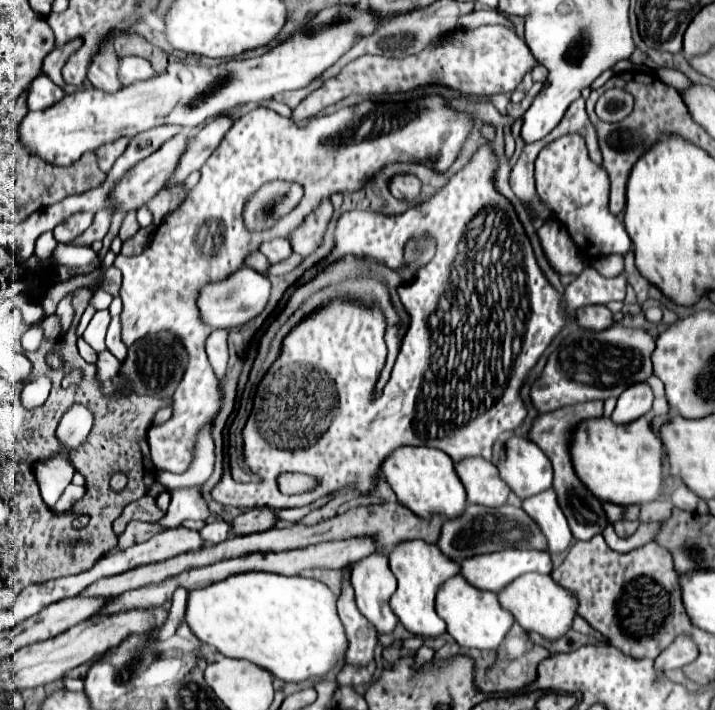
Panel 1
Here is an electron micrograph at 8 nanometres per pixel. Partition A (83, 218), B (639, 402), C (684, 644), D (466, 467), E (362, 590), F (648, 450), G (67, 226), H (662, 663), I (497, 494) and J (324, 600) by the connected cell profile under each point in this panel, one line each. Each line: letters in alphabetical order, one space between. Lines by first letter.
A G
B
C H
D I
E
F
J

